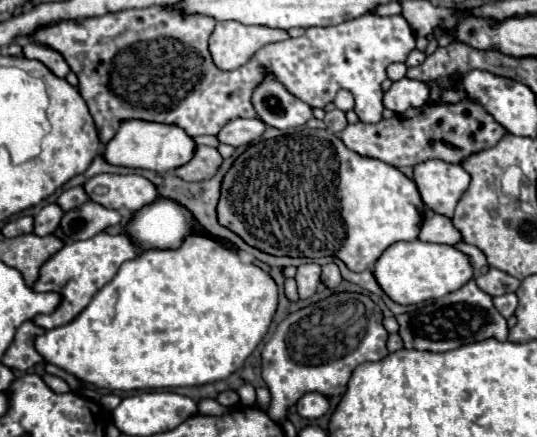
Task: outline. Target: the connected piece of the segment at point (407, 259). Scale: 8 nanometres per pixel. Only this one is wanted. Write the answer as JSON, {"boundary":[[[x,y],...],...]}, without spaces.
{"boundary":[[[422,240],[396,242],[384,250],[374,264],[374,276],[382,290],[398,304],[418,304],[424,300],[438,300],[450,292],[462,288],[462,284],[474,278],[474,266],[470,256],[454,246],[432,244]]]}

